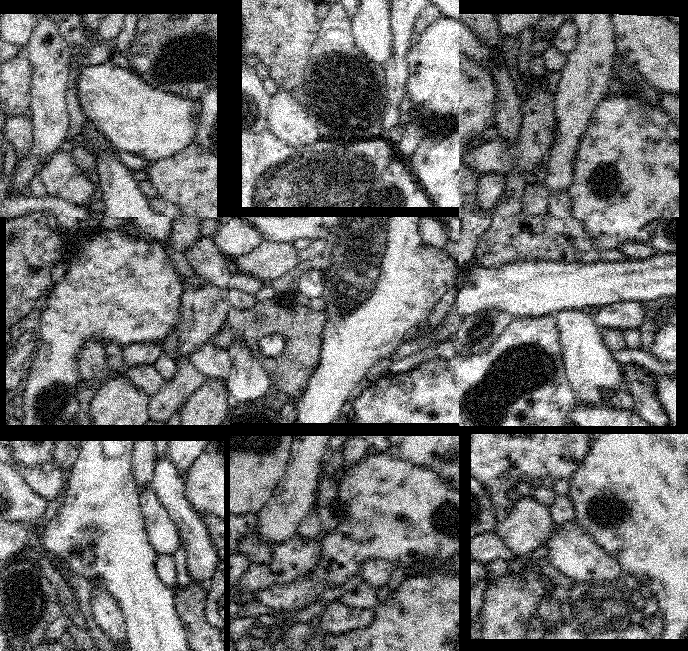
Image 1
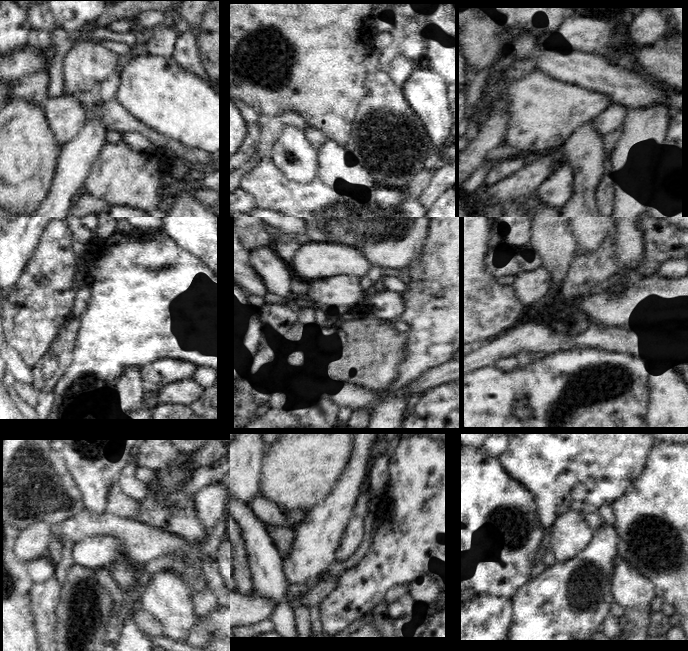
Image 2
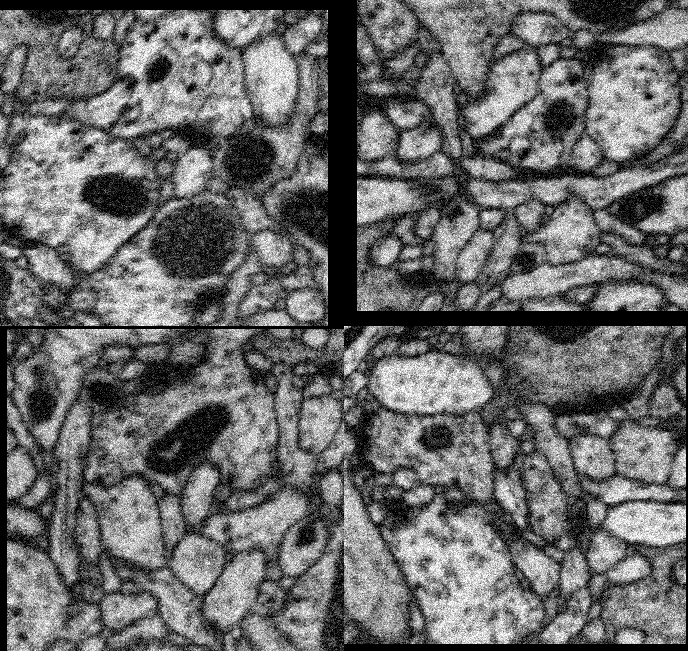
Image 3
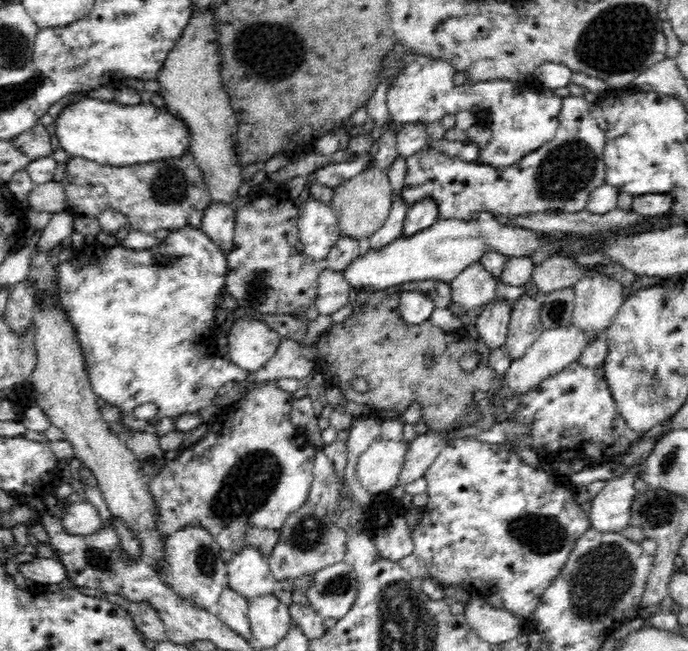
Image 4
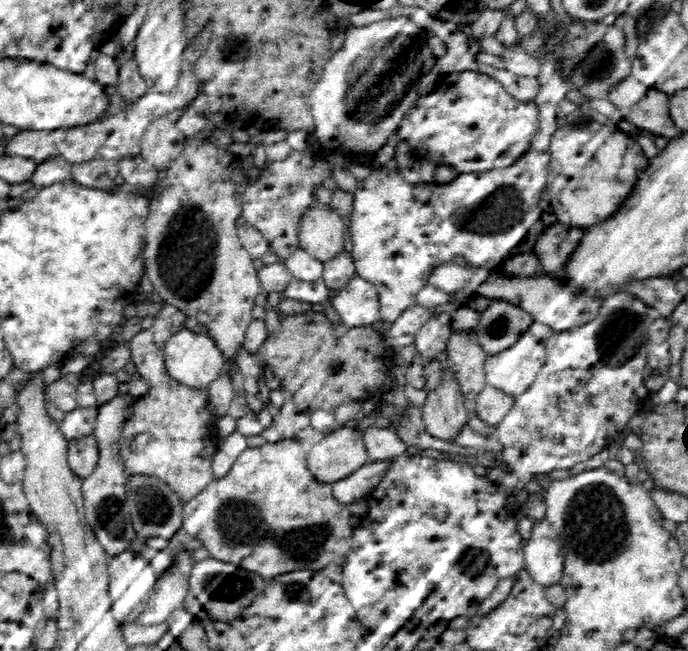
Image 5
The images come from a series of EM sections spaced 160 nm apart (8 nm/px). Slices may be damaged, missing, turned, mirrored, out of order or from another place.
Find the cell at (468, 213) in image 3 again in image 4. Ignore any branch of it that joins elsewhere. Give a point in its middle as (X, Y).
(473, 287)

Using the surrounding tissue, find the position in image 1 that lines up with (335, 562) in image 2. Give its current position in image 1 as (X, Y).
(287, 555)

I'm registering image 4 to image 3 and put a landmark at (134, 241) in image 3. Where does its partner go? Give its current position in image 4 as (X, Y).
(554, 575)

